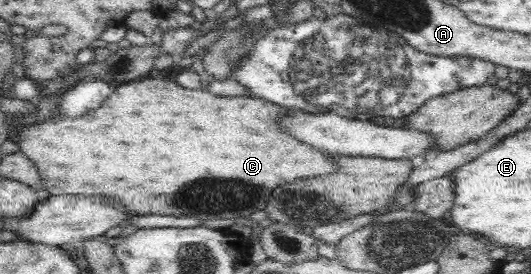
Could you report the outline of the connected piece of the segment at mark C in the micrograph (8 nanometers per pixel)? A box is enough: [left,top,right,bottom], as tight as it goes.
[18,74,337,219]

